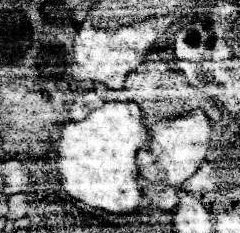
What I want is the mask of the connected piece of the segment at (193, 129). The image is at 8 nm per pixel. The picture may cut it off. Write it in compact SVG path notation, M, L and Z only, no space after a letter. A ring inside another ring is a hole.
M190 111L186 115L160 121L154 129L150 129L152 141L148 149L138 153L138 163L144 175L150 183L164 183L164 185L182 185L186 179L190 179L200 165L206 159L208 147L210 147L210 135L212 135L212 119L202 111Z

